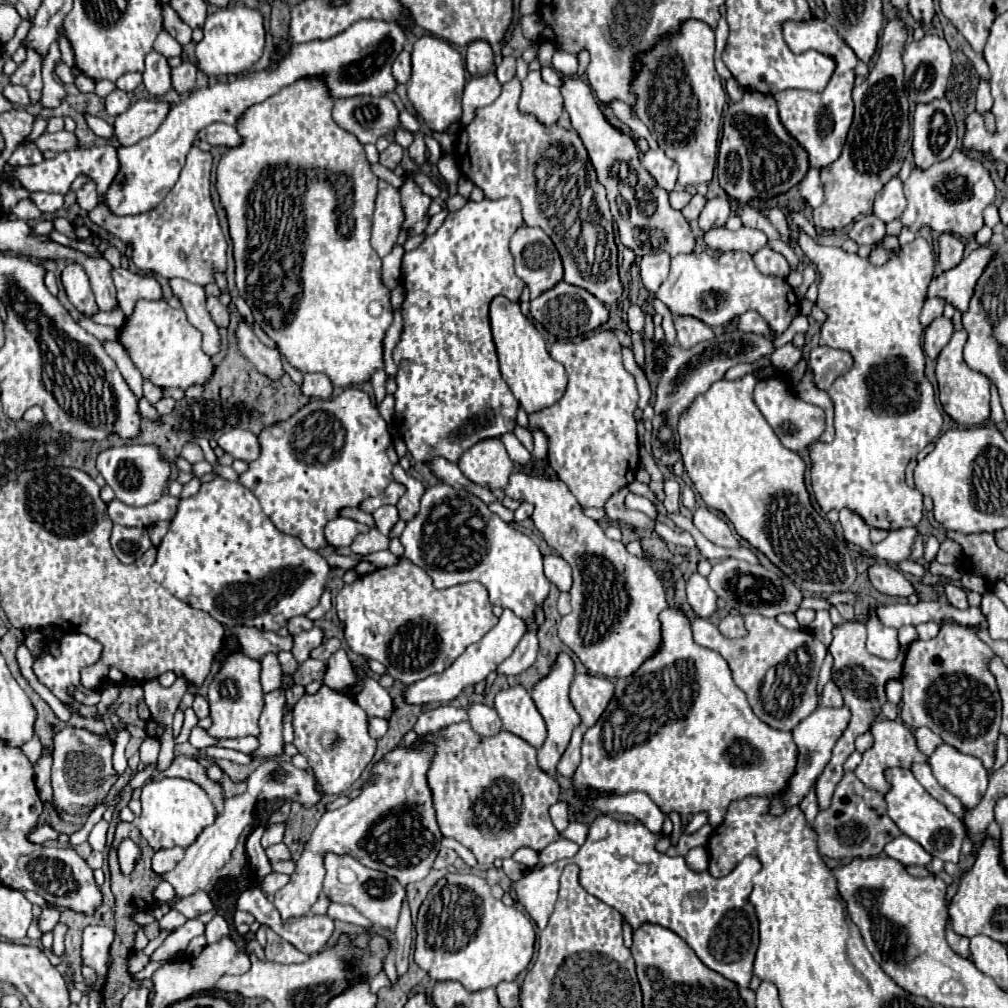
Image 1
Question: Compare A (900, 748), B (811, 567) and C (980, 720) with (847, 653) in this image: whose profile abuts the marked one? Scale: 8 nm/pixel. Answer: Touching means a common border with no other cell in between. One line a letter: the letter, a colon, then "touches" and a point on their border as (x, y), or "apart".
A: touches (872, 722)
B: apart
C: touches (902, 663)

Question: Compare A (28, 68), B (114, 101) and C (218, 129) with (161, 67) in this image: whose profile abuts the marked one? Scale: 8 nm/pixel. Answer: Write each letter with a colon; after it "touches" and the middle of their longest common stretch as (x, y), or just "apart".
A: apart
B: apart
C: apart

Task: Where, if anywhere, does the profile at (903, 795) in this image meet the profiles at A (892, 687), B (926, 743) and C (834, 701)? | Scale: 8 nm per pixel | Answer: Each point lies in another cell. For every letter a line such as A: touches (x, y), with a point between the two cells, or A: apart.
A: apart
B: apart
C: apart

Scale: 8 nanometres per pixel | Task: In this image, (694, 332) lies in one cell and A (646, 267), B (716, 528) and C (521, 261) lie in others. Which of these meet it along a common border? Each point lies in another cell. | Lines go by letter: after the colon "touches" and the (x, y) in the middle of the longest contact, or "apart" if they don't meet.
A: apart
B: apart
C: apart

